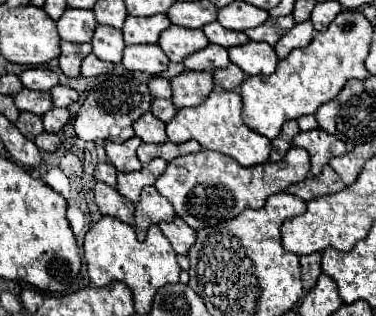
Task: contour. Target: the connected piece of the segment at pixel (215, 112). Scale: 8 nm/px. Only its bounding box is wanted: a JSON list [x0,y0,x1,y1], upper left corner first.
[166,91,272,167]

